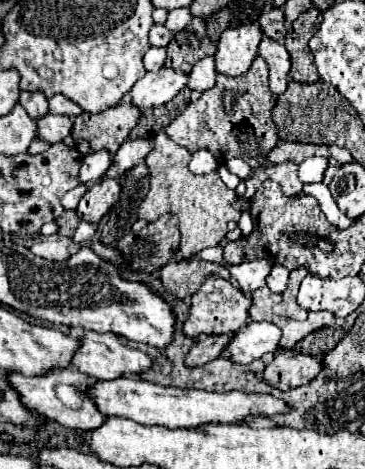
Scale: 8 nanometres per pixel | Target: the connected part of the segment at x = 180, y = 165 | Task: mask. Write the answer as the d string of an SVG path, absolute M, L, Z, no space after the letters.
M163 131L153 139L153 149L145 157L149 167L149 193L137 209L137 217L143 221L155 221L165 213L173 213L179 219L181 243L177 253L189 257L209 245L217 245L227 235L229 221L239 221L241 213L231 207L231 201L237 197L219 177L217 171L207 175L193 175L189 171L189 151L175 141L171 141Z

